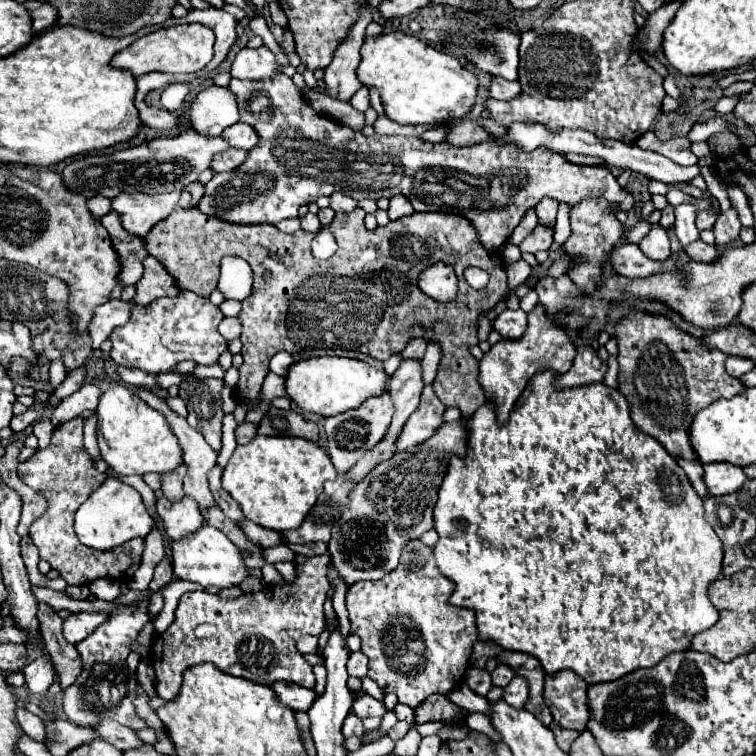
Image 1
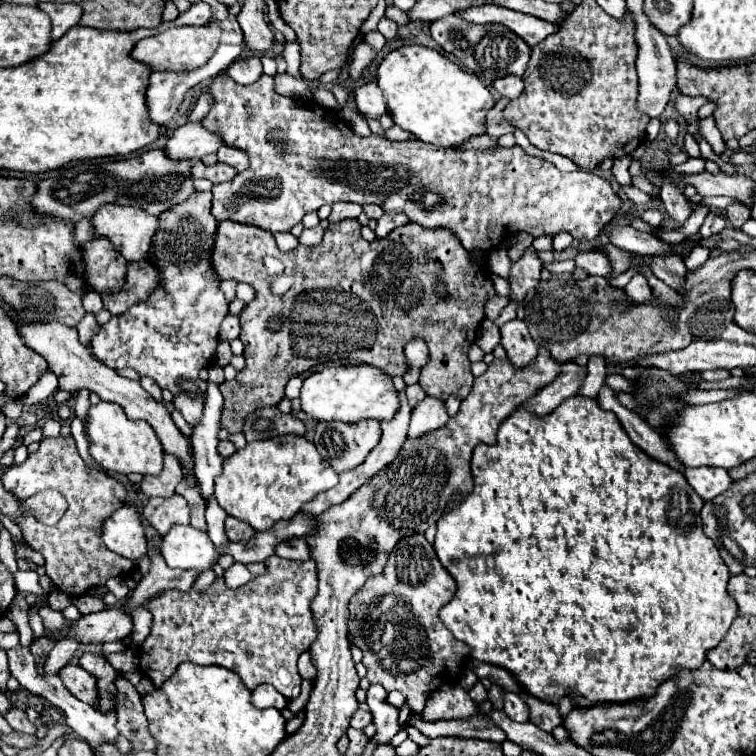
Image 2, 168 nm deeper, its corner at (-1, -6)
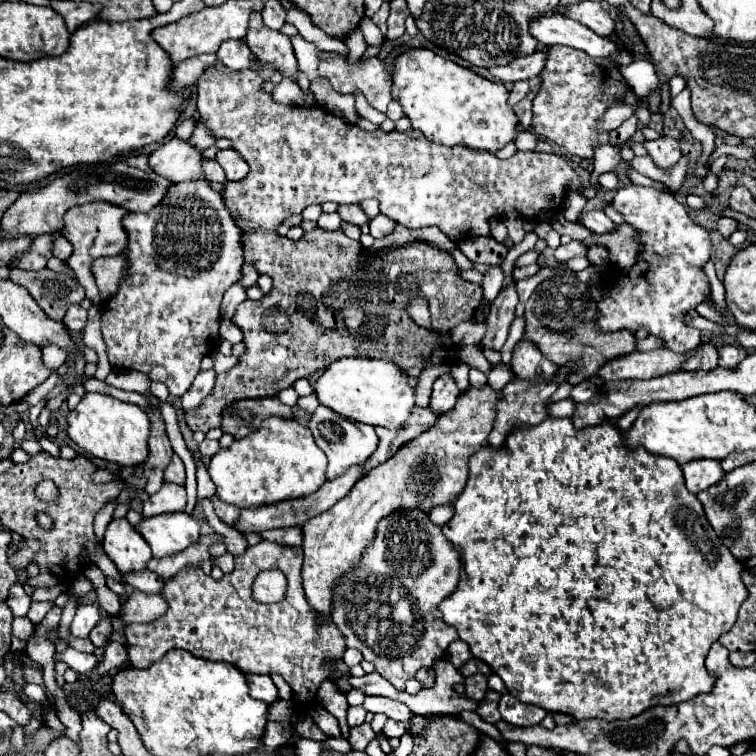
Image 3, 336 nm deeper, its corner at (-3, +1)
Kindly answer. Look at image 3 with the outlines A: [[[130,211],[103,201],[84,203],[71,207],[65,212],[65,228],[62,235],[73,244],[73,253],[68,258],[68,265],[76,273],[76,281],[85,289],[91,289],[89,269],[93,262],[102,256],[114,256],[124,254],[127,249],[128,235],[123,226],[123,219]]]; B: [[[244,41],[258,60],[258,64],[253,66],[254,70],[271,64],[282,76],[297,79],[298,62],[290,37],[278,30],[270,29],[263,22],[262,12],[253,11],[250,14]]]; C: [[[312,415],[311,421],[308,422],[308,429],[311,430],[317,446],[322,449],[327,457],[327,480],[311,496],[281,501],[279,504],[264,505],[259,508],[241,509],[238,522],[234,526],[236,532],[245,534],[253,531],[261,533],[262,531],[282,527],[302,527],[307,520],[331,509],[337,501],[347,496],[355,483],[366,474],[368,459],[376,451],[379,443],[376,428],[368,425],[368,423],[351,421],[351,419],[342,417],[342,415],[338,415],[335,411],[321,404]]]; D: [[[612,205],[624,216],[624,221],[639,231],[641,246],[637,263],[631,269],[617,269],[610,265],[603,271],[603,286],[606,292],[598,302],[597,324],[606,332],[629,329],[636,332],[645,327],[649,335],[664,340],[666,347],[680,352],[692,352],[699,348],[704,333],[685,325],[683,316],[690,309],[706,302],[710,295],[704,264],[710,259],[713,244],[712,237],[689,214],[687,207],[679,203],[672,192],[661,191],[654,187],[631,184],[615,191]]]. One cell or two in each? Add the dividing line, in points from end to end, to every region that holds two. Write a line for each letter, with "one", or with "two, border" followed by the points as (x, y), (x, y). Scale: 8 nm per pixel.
A: one
B: one
C: two, border (367, 463), (363, 461), (351, 464), (342, 473), (327, 480)
D: one

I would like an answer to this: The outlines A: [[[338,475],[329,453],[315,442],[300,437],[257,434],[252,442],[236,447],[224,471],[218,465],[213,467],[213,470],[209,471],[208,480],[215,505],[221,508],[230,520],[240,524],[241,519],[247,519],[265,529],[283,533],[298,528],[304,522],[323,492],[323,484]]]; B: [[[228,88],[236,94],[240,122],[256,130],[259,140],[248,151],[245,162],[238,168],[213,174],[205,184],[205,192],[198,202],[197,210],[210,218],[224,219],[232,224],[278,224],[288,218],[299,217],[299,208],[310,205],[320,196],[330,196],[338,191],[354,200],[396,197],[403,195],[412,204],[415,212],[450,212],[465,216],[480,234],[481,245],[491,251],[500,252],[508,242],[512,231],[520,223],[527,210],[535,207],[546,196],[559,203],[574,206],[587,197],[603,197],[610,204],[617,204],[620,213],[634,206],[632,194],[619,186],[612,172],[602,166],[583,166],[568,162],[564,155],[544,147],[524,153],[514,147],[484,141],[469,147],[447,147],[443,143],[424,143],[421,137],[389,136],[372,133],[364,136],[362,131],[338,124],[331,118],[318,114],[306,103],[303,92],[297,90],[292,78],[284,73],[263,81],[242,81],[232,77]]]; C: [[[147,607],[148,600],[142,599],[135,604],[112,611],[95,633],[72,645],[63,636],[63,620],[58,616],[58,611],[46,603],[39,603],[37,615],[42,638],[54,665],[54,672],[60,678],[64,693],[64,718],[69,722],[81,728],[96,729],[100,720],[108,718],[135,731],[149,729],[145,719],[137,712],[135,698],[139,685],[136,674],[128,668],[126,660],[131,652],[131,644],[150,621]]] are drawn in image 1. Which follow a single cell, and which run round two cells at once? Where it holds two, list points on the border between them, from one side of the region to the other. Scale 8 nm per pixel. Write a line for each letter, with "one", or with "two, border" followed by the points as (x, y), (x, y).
A: two, border (223, 471), (220, 479), (221, 485), (239, 506), (240, 512), (245, 518)
B: one
C: two, border (75, 645), (74, 647), (80, 660), (80, 671), (73, 682), (63, 689)

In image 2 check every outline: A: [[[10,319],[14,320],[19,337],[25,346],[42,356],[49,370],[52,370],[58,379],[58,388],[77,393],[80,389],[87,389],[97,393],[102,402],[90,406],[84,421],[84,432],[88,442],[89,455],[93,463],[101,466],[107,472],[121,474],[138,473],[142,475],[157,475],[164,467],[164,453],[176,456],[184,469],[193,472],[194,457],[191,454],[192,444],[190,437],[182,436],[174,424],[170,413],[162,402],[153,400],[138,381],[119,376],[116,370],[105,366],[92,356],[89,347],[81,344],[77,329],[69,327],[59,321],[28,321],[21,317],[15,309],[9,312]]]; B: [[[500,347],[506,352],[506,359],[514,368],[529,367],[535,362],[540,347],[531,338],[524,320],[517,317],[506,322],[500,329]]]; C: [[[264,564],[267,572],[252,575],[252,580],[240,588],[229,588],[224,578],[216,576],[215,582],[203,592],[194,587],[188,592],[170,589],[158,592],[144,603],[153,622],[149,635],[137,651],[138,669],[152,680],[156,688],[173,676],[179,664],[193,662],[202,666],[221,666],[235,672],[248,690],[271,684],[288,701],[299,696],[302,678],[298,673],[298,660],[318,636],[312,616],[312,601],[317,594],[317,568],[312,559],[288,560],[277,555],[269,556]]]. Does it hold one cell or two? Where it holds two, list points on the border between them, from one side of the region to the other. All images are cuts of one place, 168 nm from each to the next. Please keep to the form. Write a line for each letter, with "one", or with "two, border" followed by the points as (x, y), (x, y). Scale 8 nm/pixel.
A: two, border (102, 401), (116, 403), (130, 418), (144, 419), (152, 427), (164, 452)
B: one
C: one

